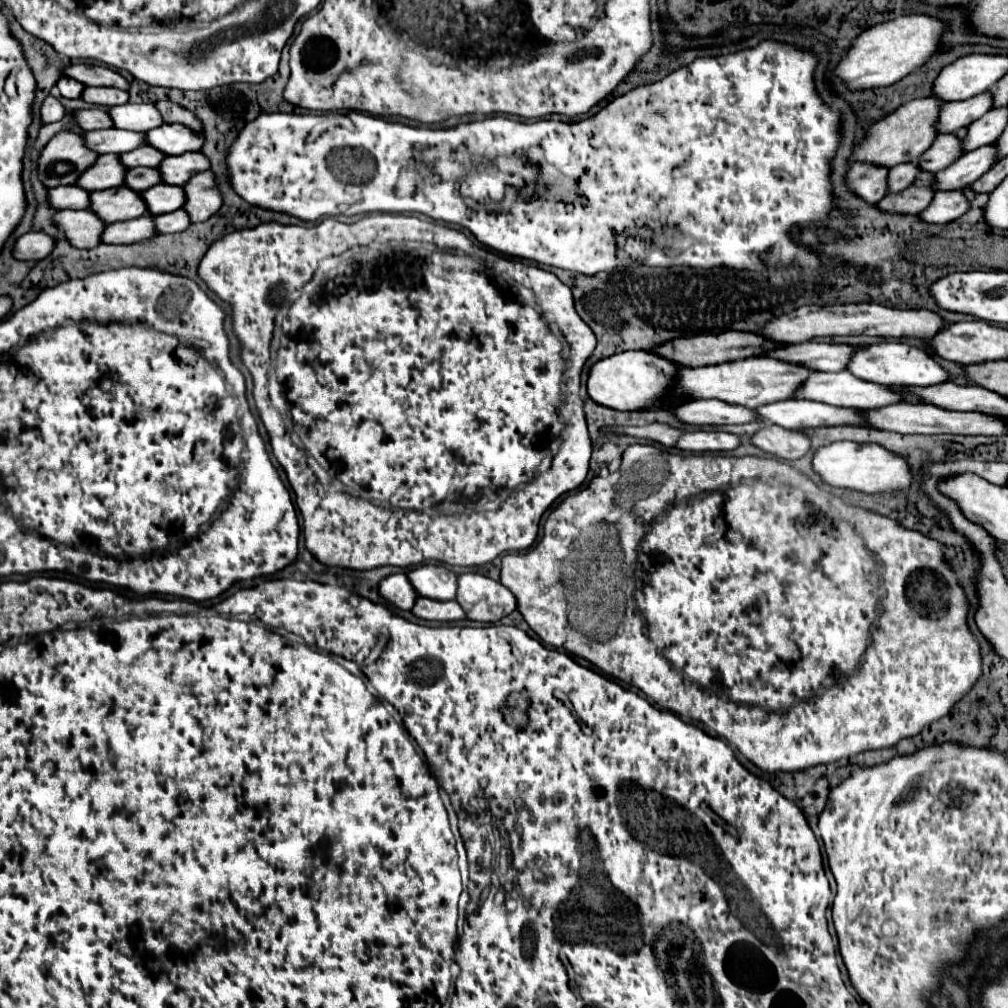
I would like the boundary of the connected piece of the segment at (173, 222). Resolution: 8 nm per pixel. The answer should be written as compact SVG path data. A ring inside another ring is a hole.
M180 209L178 211L172 211L172 213L166 213L166 215L156 215L154 217L156 221L156 231L162 235L162 233L176 233L176 231L184 231L188 227L188 217L186 213L182 213Z

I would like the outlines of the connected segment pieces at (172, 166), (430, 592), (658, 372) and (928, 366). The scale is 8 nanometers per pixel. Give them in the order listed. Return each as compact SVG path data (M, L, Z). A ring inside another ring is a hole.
M200 151L164 157L164 161L160 161L158 165L162 183L178 185L178 187L182 187L194 173L200 173L206 169L208 169L208 159Z
M422 565L406 573L410 585L420 597L450 601L456 597L456 575L442 565Z
M624 351L608 359L600 359L590 367L588 375L588 395L598 405L620 409L620 411L638 411L652 407L660 401L672 387L672 379L678 373L678 365L658 357L650 351Z
M874 343L856 347L846 369L864 381L872 379L890 379L890 381L874 381L880 385L938 385L948 381L948 373L922 349L912 347L908 343ZM912 379L912 381L910 381Z

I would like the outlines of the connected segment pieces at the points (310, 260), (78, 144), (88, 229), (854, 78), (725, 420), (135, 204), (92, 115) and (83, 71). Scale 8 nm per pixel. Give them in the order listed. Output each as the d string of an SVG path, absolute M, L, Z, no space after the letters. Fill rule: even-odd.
M376 212L376 215L366 215L364 219L360 219L358 223L346 224L346 223L338 223L336 219L332 219L332 217L328 217L328 219L324 219L320 225L316 225L316 227L298 227L298 225L280 225L280 223L276 223L276 221L272 221L272 223L262 223L262 225L258 225L256 229L242 229L242 231L236 231L236 233L230 233L230 235L226 235L226 237L222 237L222 239L218 239L218 241L214 241L212 243L212 247L208 249L208 253L204 255L204 259L202 259L202 263L200 263L200 269L198 269L198 275L206 281L206 285L222 299L222 301L226 301L226 303L230 303L230 307L232 307L232 321L234 321L234 333L238 335L238 339L240 339L240 343L242 343L242 359L244 359L244 363L246 363L246 367L250 369L250 373L253 377L254 382L254 389L253 389L253 396L256 400L256 407L258 409L259 416L262 421L264 421L264 426L268 429L268 433L270 433L270 441L272 441L272 447L274 447L274 457L278 459L278 463L284 467L284 471L286 471L286 475L288 475L288 481L290 481L290 487L292 487L292 491L296 493L296 503L298 503L298 509L300 509L300 513L302 513L302 517L304 517L304 541L306 541L306 547L308 547L308 551L312 551L314 553L314 557L320 561L320 563L324 563L324 565L334 565L334 567L346 567L346 569L358 569L358 571L364 571L364 569L374 569L374 567L382 567L382 565L396 565L396 567L414 567L414 565L420 565L420 563L430 563L430 561L436 561L436 563L446 563L446 565L462 565L462 567L478 567L478 565L484 565L484 563L490 563L490 561L494 561L498 555L502 555L502 553L506 553L506 551L524 551L524 549L528 549L532 543L534 543L534 539L536 539L536 535L538 535L538 523L540 523L540 517L542 517L542 513L560 497L560 495L564 495L564 493L568 493L568 491L574 491L576 487L580 487L582 483L584 483L584 479L586 479L586 475L589 470L589 461L591 458L592 453L592 444L590 441L587 422L584 414L584 402L580 397L580 377L582 372L582 365L586 363L586 359L592 355L592 351L594 351L594 347L596 347L596 337L594 337L594 333L592 333L592 329L576 315L576 311L574 311L574 299L572 292L569 290L565 290L565 288L561 288L561 286L556 286L556 275L552 275L552 273L546 273L546 271L542 271L542 269L538 269L537 266L530 265L530 263L524 263L524 261L515 261L509 260L505 256L501 256L496 252L492 252L492 250L485 248L483 246L479 246L475 241L469 238L464 232L450 229L450 227L443 227L442 224L431 222L428 219L422 219L417 216L405 216L403 214L391 214L391 213L379 213ZM388 233L390 235L398 235L398 239L394 239L392 237L392 241L401 241L405 243L400 243L400 245L394 245L392 249L394 249L394 263L390 261L390 263L376 263L376 265L372 265L372 267L366 267L366 269L362 269L360 273L355 273L356 275L350 275L350 277L346 277L348 281L344 281L344 285L340 285L340 287L336 287L336 291L332 293L332 283L326 287L326 291L320 291L320 293L312 293L312 295L303 293L300 296L300 299L290 307L290 317L286 319L286 323L284 323L284 327L282 327L282 331L284 331L284 337L282 337L282 347L280 347L280 351L278 351L278 365L276 365L276 371L278 371L278 375L284 375L284 385L286 385L286 399L288 399L288 403L292 403L292 409L298 409L300 411L300 417L296 419L296 423L294 423L294 427L296 427L296 433L300 435L300 439L302 439L302 445L308 449L308 455L312 455L332 477L336 477L338 481L342 481L344 485L346 485L346 489L344 491L338 491L338 493L330 493L324 485L322 485L322 481L318 481L316 479L316 475L314 475L314 469L308 465L308 459L306 459L306 451L304 449L300 449L300 447L296 447L294 443L292 443L292 439L290 439L290 433L288 433L288 429L284 427L284 421L282 421L282 417L280 417L280 413L274 409L269 401L269 393L268 393L268 365L270 365L270 339L272 339L272 335L274 335L274 309L276 309L276 301L274 299L284 299L284 295L286 293L290 293L294 287L292 287L292 277L300 277L302 275L302 269L304 269L304 265L300 265L300 263L306 263L306 267L310 267L312 265L312 269L316 269L316 265L324 259L324 257L332 257L332 255L340 255L340 253L344 253L354 245L364 246L368 248L369 255L376 255L376 261L381 257L381 250L384 250L386 243L388 243ZM540 313L548 313L548 323L546 323L546 319L540 315ZM570 355L568 359L566 359L566 368L568 370L564 371L564 359L562 356ZM562 373L566 375L566 381L568 381L568 399L564 401L566 403L566 407L568 409L572 409L572 417L568 419L566 423L565 429L562 431L562 423L560 423L560 419L558 419L558 407L560 407L560 381L562 381ZM548 431L552 431L552 433L556 433L556 435L560 435L560 431L562 431L560 438L562 441L560 446L560 451L554 455L554 459L552 459L552 467L550 467L550 471L546 471L546 473L540 473L540 475L534 475L534 469L540 465L540 461L544 459L544 453L542 453L542 447L544 447L544 443L546 443L546 439L548 439ZM468 487L486 487L486 489L492 489L492 491L497 490L498 495L502 495L505 497L504 503L502 505L495 504L494 507L498 507L497 511L485 511L485 509L479 508L479 505L476 506L476 502L478 503L480 497L476 497L476 501L473 500L466 500L465 504L462 501L454 501L452 499L446 499L446 497L458 497L458 495L462 495ZM372 499L378 499L380 501L380 505L374 505L372 503Z
M62 131L54 135L38 157L38 179L46 189L58 185L74 185L98 155L84 147L82 135Z
M58 211L52 217L52 223L64 233L64 237L76 249L92 249L100 243L104 223L90 211Z
M906 15L894 21L886 21L874 25L856 37L850 45L846 55L834 69L834 75L850 89L850 91L864 91L892 85L912 73L916 67L922 67L934 53L938 37L942 35L944 25L926 15Z
M718 399L704 401L686 401L672 409L672 415L686 425L732 425L732 423L752 423L756 419L752 409L728 405Z
M114 187L106 191L90 193L90 209L108 225L118 221L130 221L148 213L140 193L128 187Z
M78 109L78 111L72 111L72 117L82 131L112 127L112 121L104 109Z
M74 63L62 69L64 77L70 77L74 81L80 81L86 87L116 87L116 89L128 89L128 81L112 71L110 67L102 65L86 65L86 63Z

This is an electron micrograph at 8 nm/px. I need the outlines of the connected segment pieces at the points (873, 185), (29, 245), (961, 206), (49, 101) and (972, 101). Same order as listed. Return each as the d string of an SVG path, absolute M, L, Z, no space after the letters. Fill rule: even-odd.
M856 163L848 169L844 181L846 181L848 191L862 197L866 203L878 203L886 195L886 189L888 189L886 175L888 175L888 169L884 167Z
M26 233L22 237L18 237L12 255L18 261L40 261L44 257L48 257L48 253L52 253L54 249L54 239L48 237L46 233Z
M936 191L932 203L920 213L922 221L928 223L948 223L958 219L968 211L968 201L962 191Z
M46 97L40 105L40 117L42 117L42 123L54 123L54 121L60 121L64 117L66 109L58 103L56 97Z
M980 93L980 97L970 97L964 101L944 103L944 109L940 109L940 133L956 133L958 129L968 127L972 121L990 111L990 107L990 93Z

